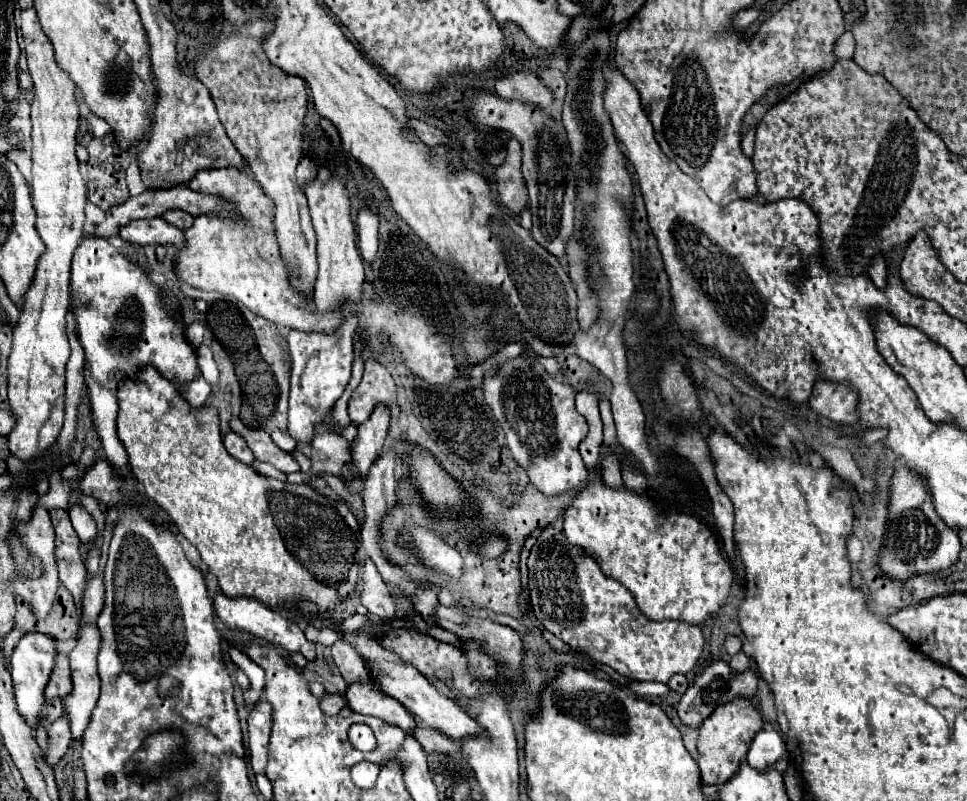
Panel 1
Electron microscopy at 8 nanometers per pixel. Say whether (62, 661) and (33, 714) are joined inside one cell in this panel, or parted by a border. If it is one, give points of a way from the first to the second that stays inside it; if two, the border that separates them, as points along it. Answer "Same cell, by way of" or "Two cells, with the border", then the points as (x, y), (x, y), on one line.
Two cells, with the border (47, 701), (45, 699), (44, 694), (46, 691), (47, 683), (50, 681), (50, 676), (55, 666), (56, 656), (59, 653)

